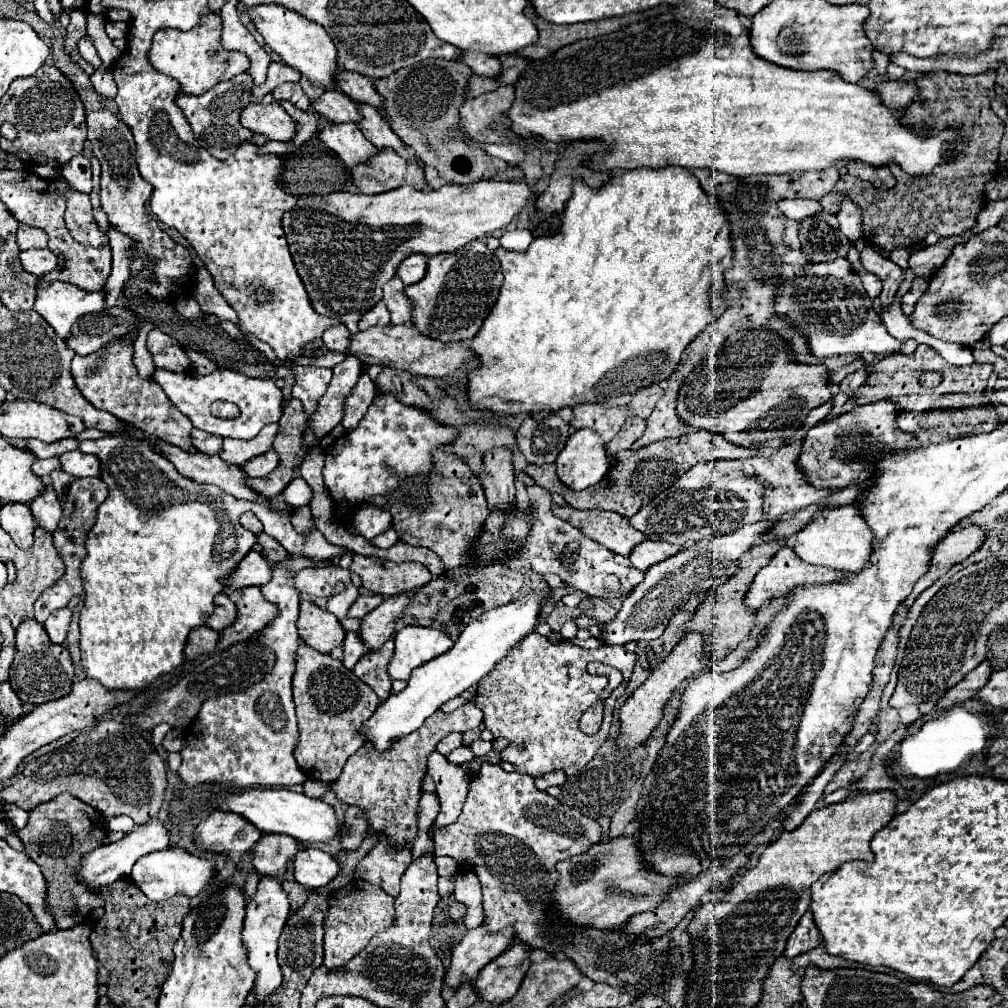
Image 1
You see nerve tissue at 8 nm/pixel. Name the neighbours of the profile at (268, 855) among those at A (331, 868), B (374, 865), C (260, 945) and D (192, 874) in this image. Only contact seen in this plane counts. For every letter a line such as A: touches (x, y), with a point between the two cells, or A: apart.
A: touches (295, 853)
B: apart
C: touches (270, 875)
D: apart

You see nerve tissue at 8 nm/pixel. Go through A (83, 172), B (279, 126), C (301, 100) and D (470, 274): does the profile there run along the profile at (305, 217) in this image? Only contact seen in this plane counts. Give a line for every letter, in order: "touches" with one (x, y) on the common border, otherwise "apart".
A: apart
B: apart
C: apart
D: touches (444, 252)

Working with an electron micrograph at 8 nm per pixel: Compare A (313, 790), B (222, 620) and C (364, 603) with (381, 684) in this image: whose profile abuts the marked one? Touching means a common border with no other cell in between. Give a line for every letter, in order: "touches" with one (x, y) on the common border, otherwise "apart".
A: apart
B: apart
C: apart

